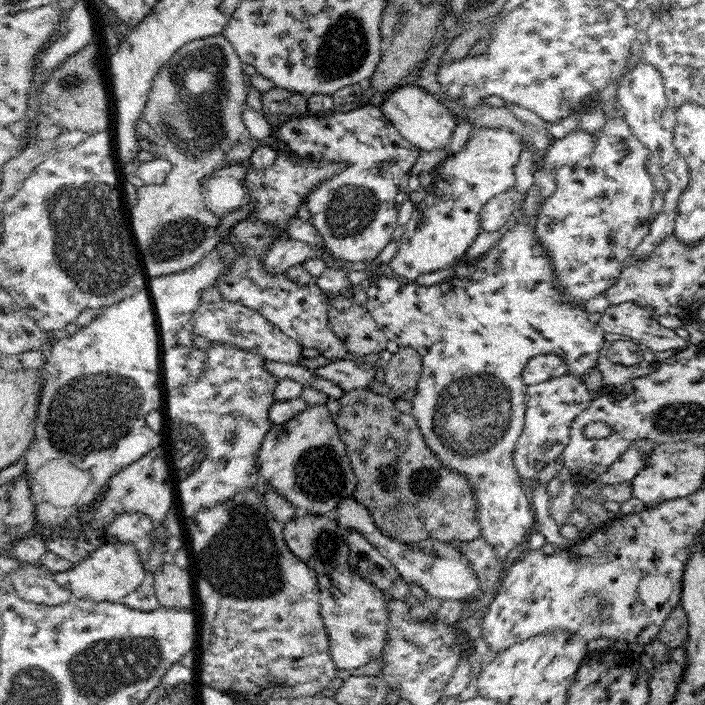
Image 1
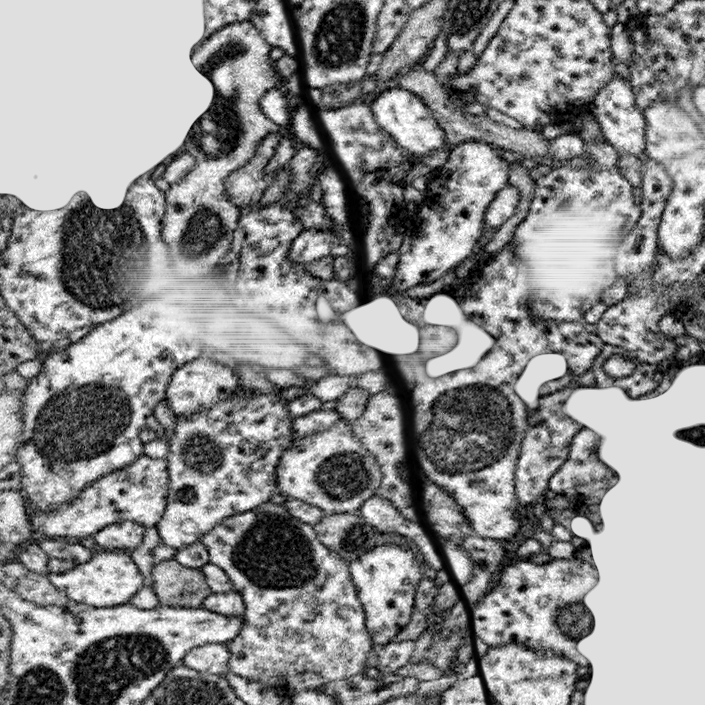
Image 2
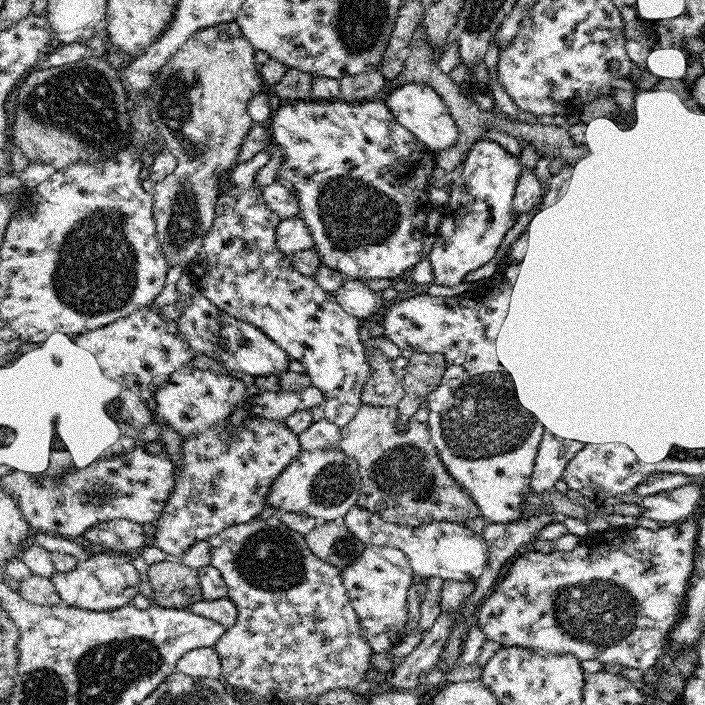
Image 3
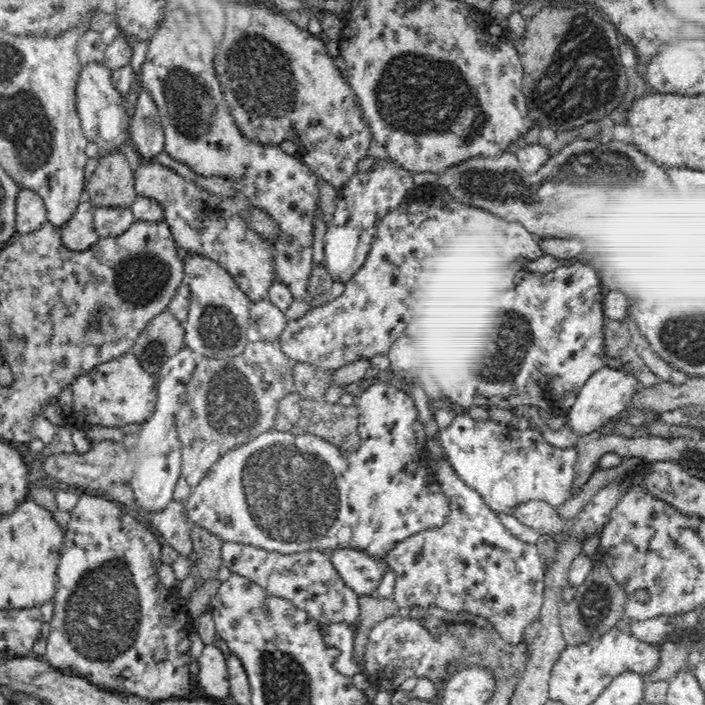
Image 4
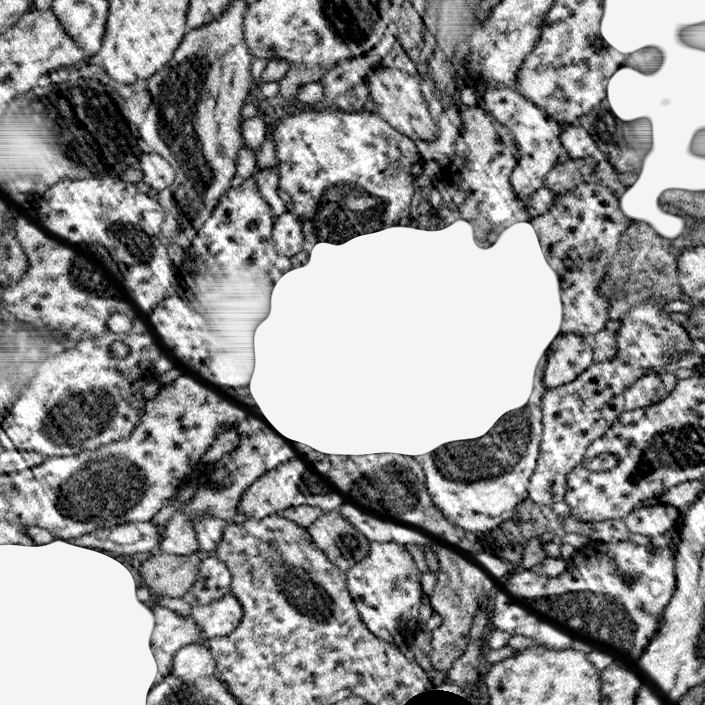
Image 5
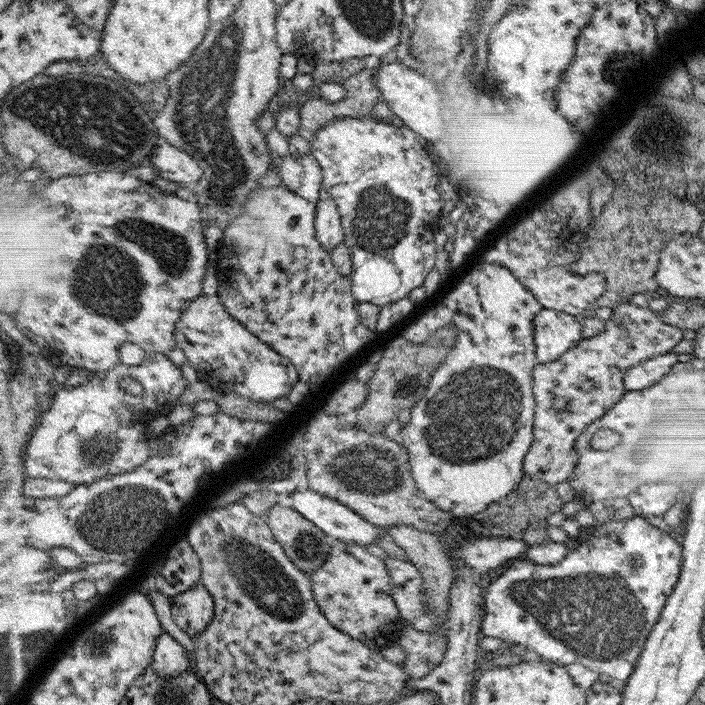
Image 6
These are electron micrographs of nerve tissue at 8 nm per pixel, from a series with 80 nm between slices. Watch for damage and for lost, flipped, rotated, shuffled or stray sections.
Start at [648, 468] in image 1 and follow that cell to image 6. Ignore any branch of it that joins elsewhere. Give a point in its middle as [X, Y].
[653, 500]

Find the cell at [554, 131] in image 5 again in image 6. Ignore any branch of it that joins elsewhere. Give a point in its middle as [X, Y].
[528, 50]

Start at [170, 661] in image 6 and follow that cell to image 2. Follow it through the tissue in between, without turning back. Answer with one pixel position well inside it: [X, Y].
[217, 659]

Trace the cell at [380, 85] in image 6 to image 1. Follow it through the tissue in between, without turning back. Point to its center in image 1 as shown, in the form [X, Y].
[423, 120]

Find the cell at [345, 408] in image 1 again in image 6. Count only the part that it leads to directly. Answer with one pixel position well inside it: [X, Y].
[366, 472]

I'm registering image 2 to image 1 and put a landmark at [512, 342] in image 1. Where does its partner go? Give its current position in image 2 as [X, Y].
[507, 355]

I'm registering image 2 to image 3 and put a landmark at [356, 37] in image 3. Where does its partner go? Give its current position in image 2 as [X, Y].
[337, 43]

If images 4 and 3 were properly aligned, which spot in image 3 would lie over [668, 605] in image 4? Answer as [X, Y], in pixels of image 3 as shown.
[623, 45]

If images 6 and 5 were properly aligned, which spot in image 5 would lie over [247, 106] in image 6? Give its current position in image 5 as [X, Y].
[219, 108]

